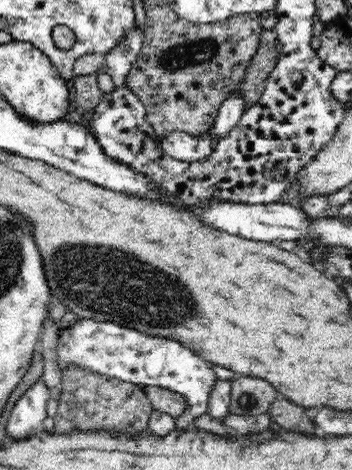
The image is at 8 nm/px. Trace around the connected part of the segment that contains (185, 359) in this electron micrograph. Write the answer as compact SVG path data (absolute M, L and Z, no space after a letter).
M80 318L72 327L59 330L57 345L62 369L75 364L112 379L143 387L157 386L183 395L188 408L176 419L176 429L192 427L197 416L209 411L209 398L217 376L208 361L178 340L150 336L117 323Z

